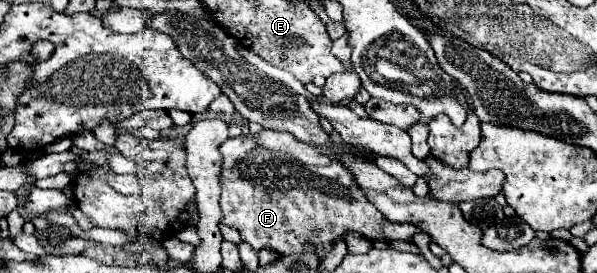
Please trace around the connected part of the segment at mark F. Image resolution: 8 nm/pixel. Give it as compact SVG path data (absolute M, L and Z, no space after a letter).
M264 129L258 135L240 135L236 139L228 139L222 143L220 149L224 163L222 163L222 223L228 227L238 229L242 241L252 245L256 251L272 249L278 255L292 255L312 249L318 257L324 257L332 249L334 239L342 239L346 231L356 231L368 239L382 239L388 243L406 241L412 243L412 237L420 233L416 225L402 225L390 223L370 201L358 185L354 185L354 177L350 171L344 169L340 161L330 161L330 157L322 155L316 147L290 137L290 133L278 133Z

